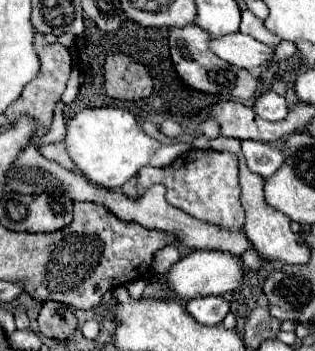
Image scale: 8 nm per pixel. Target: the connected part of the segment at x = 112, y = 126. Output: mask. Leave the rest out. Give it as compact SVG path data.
M91 107L79 111L67 123L65 147L75 163L75 167L95 185L115 189L121 187L127 179L135 177L135 173L145 167L167 167L177 157L187 153L191 145L187 143L173 143L165 145L157 139L145 135L135 119L133 113L119 109L119 107Z

